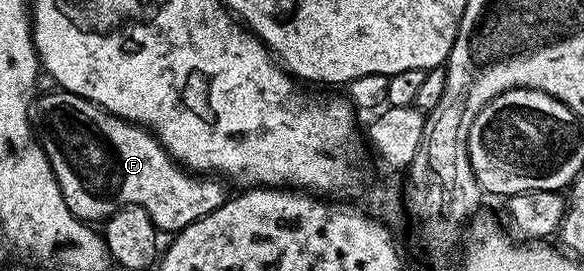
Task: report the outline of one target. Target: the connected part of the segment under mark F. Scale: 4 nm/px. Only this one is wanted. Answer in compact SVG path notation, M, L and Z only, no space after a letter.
M55 91L48 92L45 96L37 95L33 99L30 119L36 139L40 141L54 178L62 190L62 198L66 198L66 206L70 206L70 210L79 220L104 222L120 208L137 204L142 210L146 210L146 214L150 214L153 226L161 233L175 234L224 204L225 185L219 179L208 174L189 174L173 160L171 154L156 141L148 129L118 118L105 108L91 104L86 98L75 96L72 92Z

